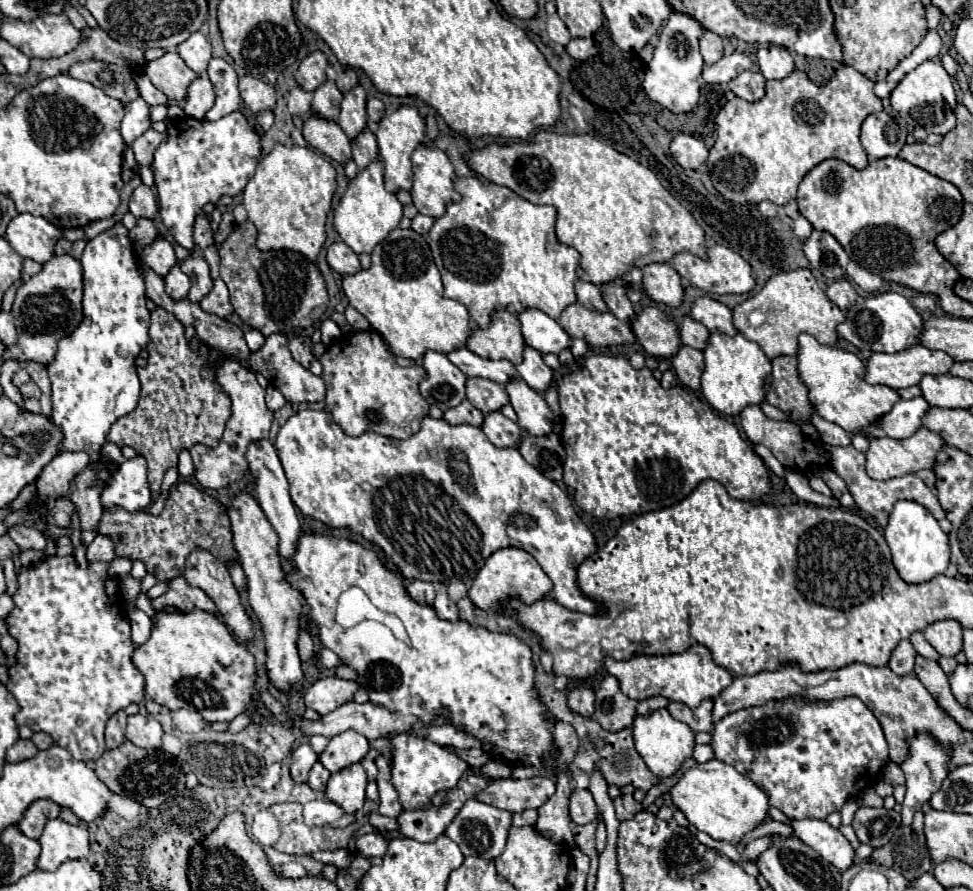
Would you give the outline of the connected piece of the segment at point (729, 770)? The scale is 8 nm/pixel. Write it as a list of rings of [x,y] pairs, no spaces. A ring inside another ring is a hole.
[[[712,759],[682,773],[674,787],[670,787],[672,803],[686,815],[690,825],[708,833],[712,839],[738,845],[742,835],[758,827],[768,817],[768,795],[758,789],[748,777],[734,771],[734,767]]]

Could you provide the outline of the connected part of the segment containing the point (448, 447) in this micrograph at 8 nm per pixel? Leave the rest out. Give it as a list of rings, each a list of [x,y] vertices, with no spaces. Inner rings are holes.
[[[300,411],[296,415],[292,415],[278,431],[276,435],[276,451],[278,457],[282,461],[286,479],[290,483],[290,499],[296,505],[300,512],[308,517],[314,517],[330,527],[348,527],[354,533],[360,533],[364,539],[380,545],[386,553],[386,557],[400,569],[400,573],[408,579],[422,579],[422,581],[436,581],[436,583],[454,583],[454,581],[462,581],[466,585],[470,585],[476,577],[476,571],[484,565],[484,561],[498,549],[504,547],[518,547],[528,551],[544,569],[544,573],[552,579],[554,589],[552,589],[552,597],[566,609],[570,611],[580,611],[580,613],[588,613],[588,615],[602,615],[602,605],[594,599],[590,599],[588,595],[584,595],[578,587],[578,577],[576,571],[580,567],[580,563],[584,559],[588,559],[590,555],[594,555],[596,541],[594,535],[590,533],[590,529],[580,521],[580,517],[576,515],[572,501],[568,499],[568,495],[550,479],[546,479],[536,467],[532,467],[530,463],[526,463],[526,459],[520,455],[520,451],[516,447],[494,447],[484,431],[480,427],[472,427],[472,425],[448,425],[444,419],[434,419],[434,417],[424,417],[422,419],[422,427],[418,433],[414,433],[408,439],[392,439],[392,437],[384,437],[378,435],[374,431],[366,431],[360,437],[348,437],[344,435],[342,427],[332,419],[332,415],[328,411]]]

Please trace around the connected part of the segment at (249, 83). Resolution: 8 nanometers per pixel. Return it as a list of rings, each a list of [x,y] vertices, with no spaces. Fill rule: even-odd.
[[[252,75],[240,77],[240,93],[242,93],[244,105],[252,113],[258,113],[262,109],[274,109],[274,103],[276,103],[274,87]]]

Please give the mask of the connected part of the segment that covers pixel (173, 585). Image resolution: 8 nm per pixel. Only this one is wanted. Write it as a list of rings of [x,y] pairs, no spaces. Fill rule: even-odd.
[[[182,575],[170,579],[168,581],[168,591],[164,595],[156,597],[152,601],[152,605],[154,605],[156,611],[160,611],[160,609],[164,609],[164,607],[170,605],[170,607],[184,609],[184,611],[188,611],[192,607],[198,607],[198,609],[208,611],[208,613],[218,613],[214,601],[202,589],[190,587]]]

